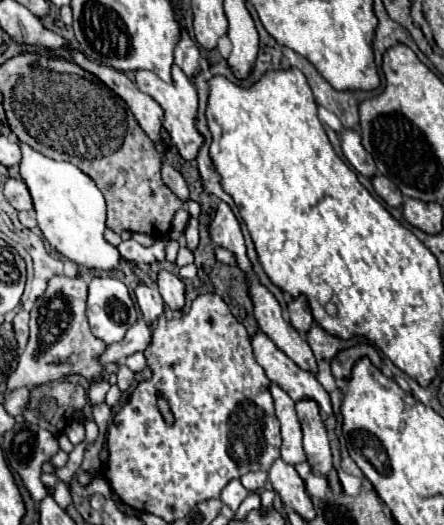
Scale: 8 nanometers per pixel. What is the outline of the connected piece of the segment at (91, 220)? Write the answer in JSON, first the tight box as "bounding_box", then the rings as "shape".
{"bounding_box":[20,144,120,270],"shape":[[[20,144],[22,160],[20,160],[20,176],[26,182],[38,226],[44,238],[56,248],[62,256],[84,264],[96,270],[112,270],[118,266],[120,256],[118,250],[104,240],[106,230],[106,202],[96,182],[86,176],[78,166],[70,162],[52,160],[28,144]]]}

